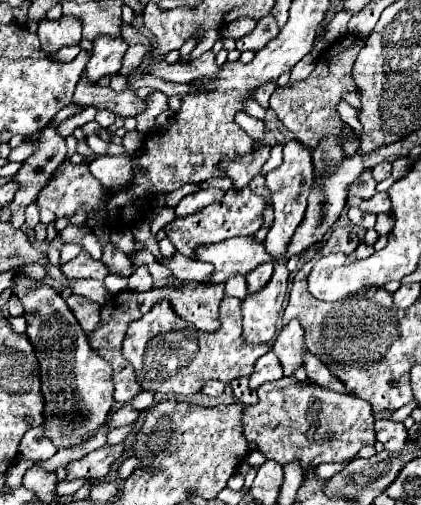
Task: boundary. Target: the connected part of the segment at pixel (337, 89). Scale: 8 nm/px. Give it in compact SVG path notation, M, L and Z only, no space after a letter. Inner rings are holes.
M352 34L342 36L340 40L332 42L330 46L326 46L318 60L316 60L316 68L312 70L312 74L302 80L296 82L292 86L284 86L284 88L276 88L276 92L270 98L270 108L276 112L278 120L296 136L298 142L302 142L306 148L314 150L322 138L330 138L336 136L342 142L342 150L344 156L354 156L358 152L360 146L360 138L354 134L354 130L344 130L344 122L338 116L338 102L342 100L344 94L348 92L356 92L358 86L354 84L354 80L344 80L344 76L352 76L352 66L356 62L358 52L364 48L362 38L356 38Z

